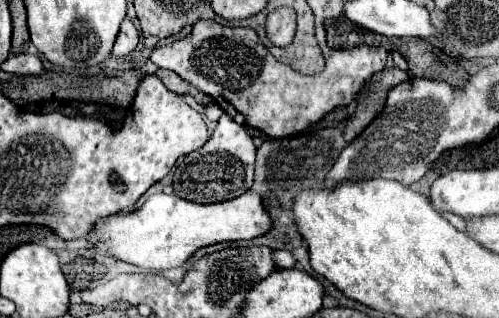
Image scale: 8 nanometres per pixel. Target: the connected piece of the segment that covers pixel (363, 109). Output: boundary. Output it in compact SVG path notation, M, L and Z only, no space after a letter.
M385 68L377 74L373 74L365 86L359 90L357 94L357 108L355 108L355 114L347 120L347 126L343 130L343 136L347 142L355 140L355 136L359 136L367 126L369 122L381 112L381 108L385 106L385 100L387 100L387 92L401 84L403 80L407 80L409 74L399 70L399 68Z

